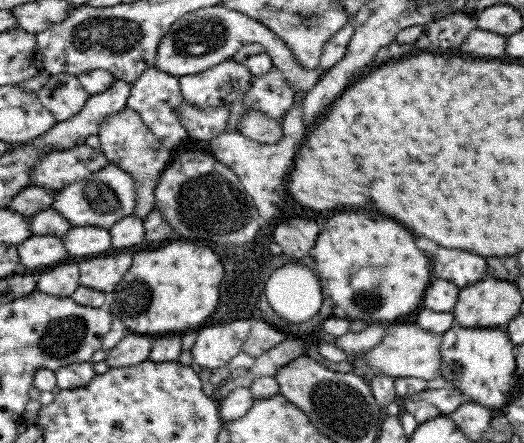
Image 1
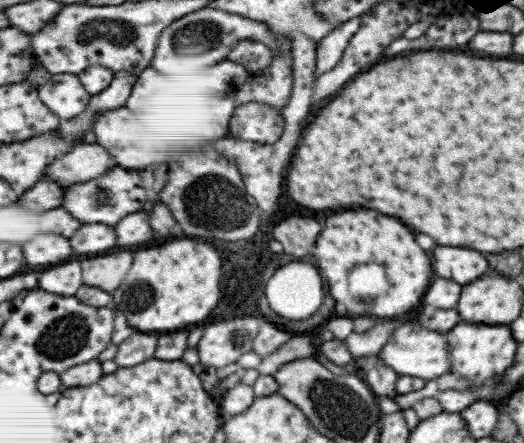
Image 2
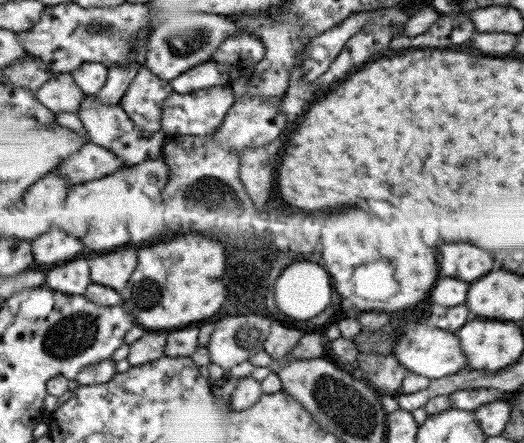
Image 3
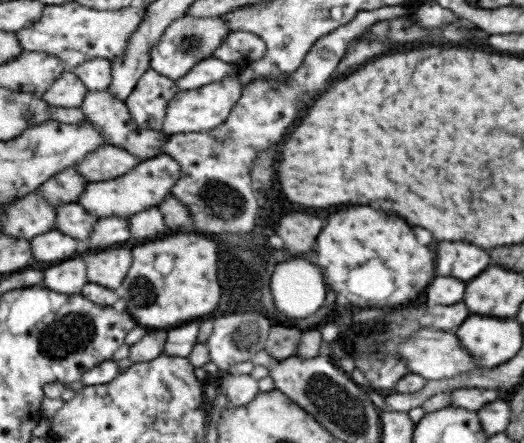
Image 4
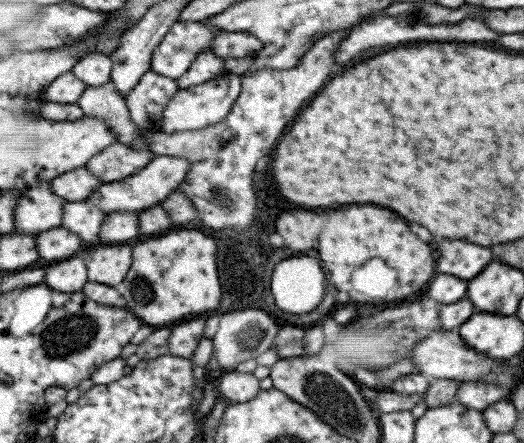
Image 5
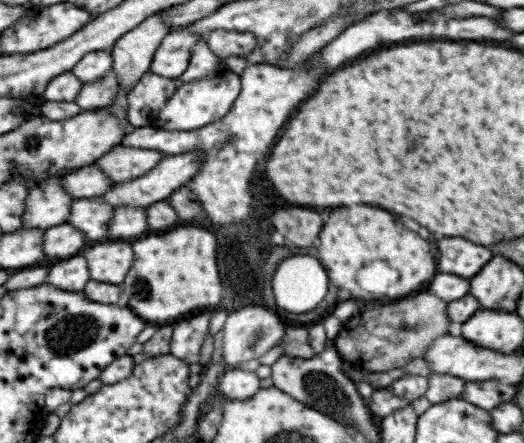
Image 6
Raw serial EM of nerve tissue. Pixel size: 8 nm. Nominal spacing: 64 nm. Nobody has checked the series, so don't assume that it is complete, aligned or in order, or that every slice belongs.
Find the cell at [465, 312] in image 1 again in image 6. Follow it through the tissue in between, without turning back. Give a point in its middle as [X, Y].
[497, 287]

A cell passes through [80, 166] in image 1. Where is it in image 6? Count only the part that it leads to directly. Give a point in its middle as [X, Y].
[121, 164]

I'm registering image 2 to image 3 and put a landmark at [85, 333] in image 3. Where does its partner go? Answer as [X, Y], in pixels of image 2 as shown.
[80, 333]

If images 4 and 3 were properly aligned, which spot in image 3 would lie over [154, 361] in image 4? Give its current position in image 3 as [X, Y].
[159, 361]

